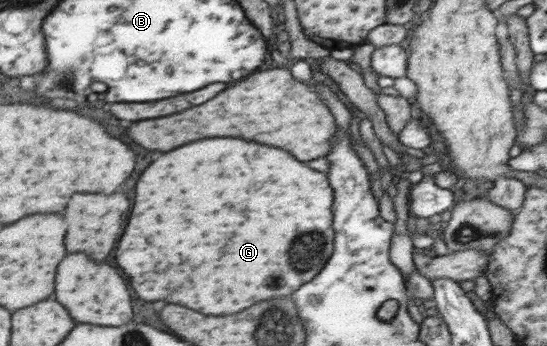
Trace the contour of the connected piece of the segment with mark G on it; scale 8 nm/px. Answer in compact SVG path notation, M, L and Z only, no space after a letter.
M207 138L207 140L197 140L191 144L185 144L177 150L171 150L167 154L163 154L159 160L155 160L137 180L137 194L135 194L135 204L131 210L131 216L127 220L125 232L119 240L117 252L115 252L115 262L119 264L119 268L127 274L133 290L137 292L137 296L141 300L147 302L155 302L155 300L165 300L171 304L181 304L187 308L193 308L197 312L203 312L207 316L227 316L227 314L237 314L257 302L269 300L269 298L279 298L279 296L289 296L291 292L295 292L297 288L301 288L301 284L306 284L313 280L321 266L307 270L307 272L297 272L291 268L289 264L289 246L291 240L297 238L299 234L307 234L307 232L319 232L323 234L323 238L327 238L327 256L331 256L334 251L333 230L331 228L331 220L333 220L332 206L334 203L334 190L328 182L325 173L319 172L317 169L307 168L303 162L295 160L289 152L279 150L279 148L269 148L269 146L261 146L255 142L247 142L247 140L237 140L237 138Z

